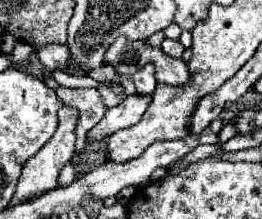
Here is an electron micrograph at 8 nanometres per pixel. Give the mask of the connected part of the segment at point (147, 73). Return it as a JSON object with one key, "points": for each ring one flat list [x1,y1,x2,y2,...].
{"points":[[146,64,142,70,138,70,134,76,132,76,134,84,136,84,136,94,140,96,150,96,154,94,154,88,156,88,156,78,154,78,154,68,152,64]]}

